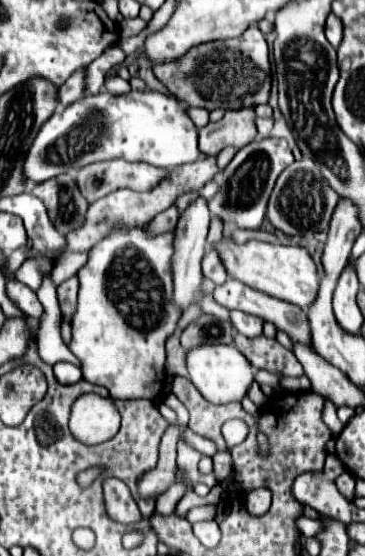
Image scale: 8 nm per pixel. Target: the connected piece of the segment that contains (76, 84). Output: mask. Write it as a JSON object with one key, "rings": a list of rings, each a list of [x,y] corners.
{"rings":[[[80,68],[76,70],[60,88],[60,102],[66,106],[66,104],[72,104],[74,100],[82,98],[86,94],[86,86],[84,86],[84,80],[86,80],[86,68]]]}

